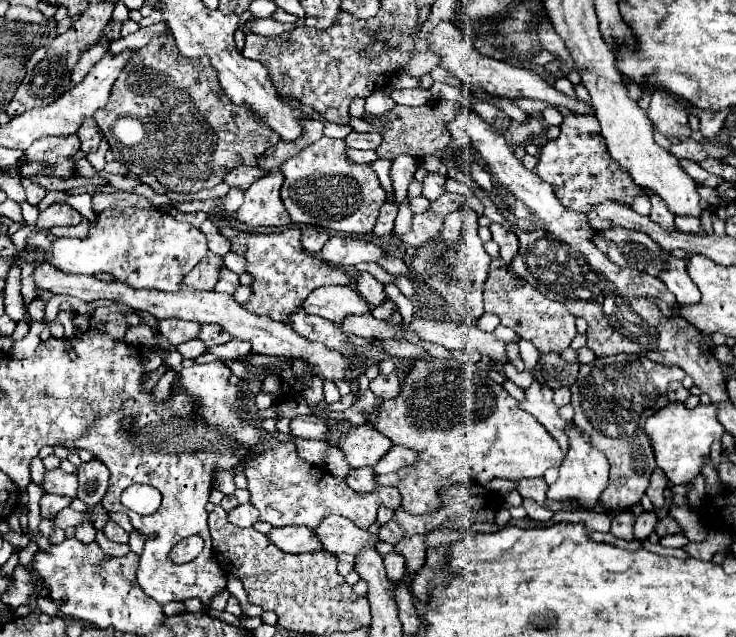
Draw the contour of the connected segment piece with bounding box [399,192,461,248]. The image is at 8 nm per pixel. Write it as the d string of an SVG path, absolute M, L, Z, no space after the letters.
M445 192L443 196L439 196L437 200L433 200L429 204L429 208L423 214L415 214L413 216L413 226L407 234L403 234L399 240L409 244L409 246L419 246L425 244L429 240L433 240L435 236L439 236L441 228L443 228L443 220L449 212L457 210L461 206L461 194L451 194Z

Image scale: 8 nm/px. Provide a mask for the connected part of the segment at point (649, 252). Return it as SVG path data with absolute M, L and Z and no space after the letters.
M611 226L609 230L595 232L593 244L621 268L635 268L651 276L659 276L665 268L665 256L659 244L643 232Z

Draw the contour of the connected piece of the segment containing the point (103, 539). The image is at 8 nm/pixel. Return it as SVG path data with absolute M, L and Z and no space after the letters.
M103 531L96 532L96 540L98 541L98 544L103 552L108 555L121 557L130 552L128 544L117 544L109 541L107 537L103 534Z

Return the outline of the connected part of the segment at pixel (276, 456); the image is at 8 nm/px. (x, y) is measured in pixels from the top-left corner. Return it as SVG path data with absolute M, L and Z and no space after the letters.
M281 442L277 448L253 456L245 464L245 476L247 490L251 494L249 502L259 510L259 520L269 522L271 526L297 524L313 528L313 524L319 524L321 518L337 514L367 530L375 522L379 506L389 506L395 510L401 506L399 492L393 486L379 486L373 492L365 494L353 492L347 488L343 478L335 478L327 470L301 460L295 452L293 442Z

